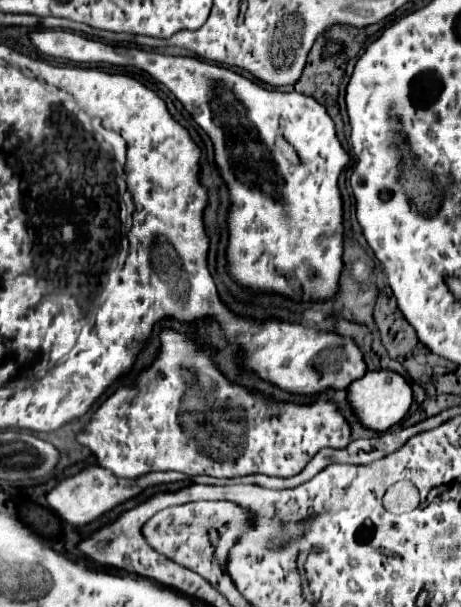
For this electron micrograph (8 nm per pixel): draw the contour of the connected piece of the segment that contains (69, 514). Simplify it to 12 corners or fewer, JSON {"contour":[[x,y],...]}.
{"contour":[[87,466],[61,480],[47,502],[67,522],[99,518],[113,506],[179,472],[135,480]]}

